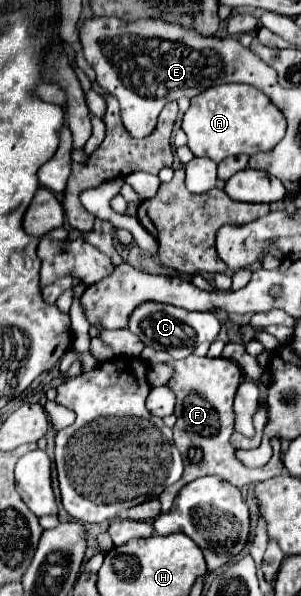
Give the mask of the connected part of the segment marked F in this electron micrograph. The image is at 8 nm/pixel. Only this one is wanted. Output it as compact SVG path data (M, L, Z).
M189 355L183 361L175 361L171 363L171 367L175 369L171 381L167 383L175 395L177 395L177 405L175 405L175 417L177 423L173 427L173 441L183 457L185 463L185 473L183 477L167 487L161 495L161 513L167 513L173 505L173 499L177 497L179 489L187 483L191 483L197 477L203 475L217 475L225 481L229 481L235 487L245 487L251 483L261 483L269 477L281 475L285 473L283 461L281 461L281 445L279 439L271 439L273 451L275 455L271 457L271 461L261 467L261 469L247 469L243 463L239 463L235 459L235 447L229 443L229 437L233 433L233 425L235 425L235 413L233 413L233 397L235 391L241 383L241 369L233 359L225 359L225 357L217 357L217 359L209 359L209 357L197 357L197 355Z

